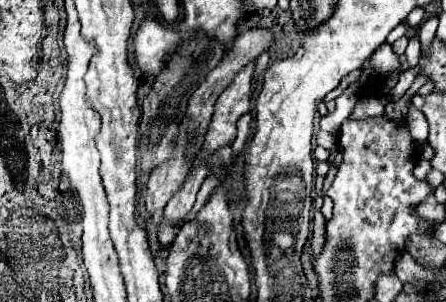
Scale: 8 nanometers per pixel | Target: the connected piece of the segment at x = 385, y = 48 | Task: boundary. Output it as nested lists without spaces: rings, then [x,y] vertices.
[[[388,43],[380,45],[374,55],[370,57],[370,63],[380,71],[380,73],[386,73],[390,69],[398,69],[400,67],[400,61],[398,61],[398,55],[392,51],[392,47]]]

